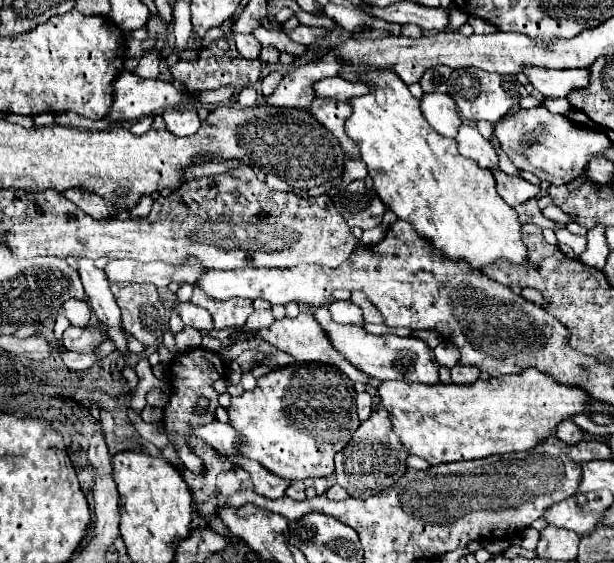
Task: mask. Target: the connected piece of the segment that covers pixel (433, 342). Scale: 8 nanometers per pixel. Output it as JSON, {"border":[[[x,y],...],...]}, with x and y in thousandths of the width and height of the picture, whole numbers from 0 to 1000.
{"border":[[[673,588],[673,595],[689,602],[702,620],[708,620],[718,609],[718,595],[712,588]]]}

